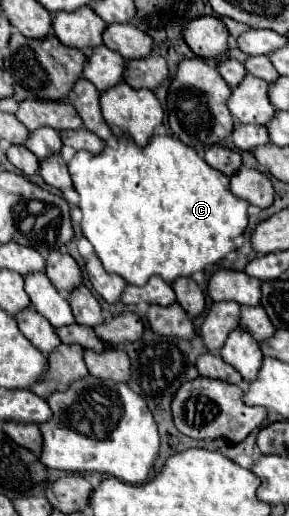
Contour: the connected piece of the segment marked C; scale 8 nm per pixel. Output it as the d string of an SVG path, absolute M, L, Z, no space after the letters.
M154 135L146 147L138 147L130 137L118 137L116 139L116 145L110 147L106 145L104 151L100 151L98 155L92 155L88 151L76 151L74 157L68 161L68 171L70 171L70 177L72 177L72 183L74 183L74 189L78 191L80 195L80 211L82 211L82 221L80 221L80 227L82 227L82 233L84 237L92 243L98 259L102 261L104 269L108 273L116 273L120 275L126 283L132 283L132 285L140 285L140 283L146 283L152 275L160 275L166 283L172 283L176 277L190 277L192 273L196 271L202 271L206 269L208 265L214 265L218 263L222 257L226 257L228 253L234 251L234 243L232 239L242 235L248 227L248 201L244 199L238 199L232 191L230 191L230 179L212 169L192 147L184 145L182 141L170 137L170 135Z

